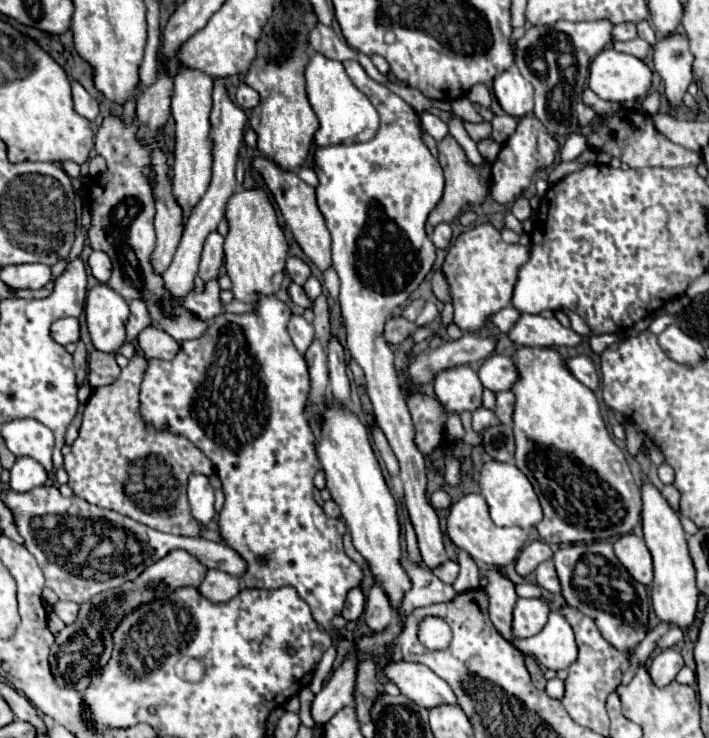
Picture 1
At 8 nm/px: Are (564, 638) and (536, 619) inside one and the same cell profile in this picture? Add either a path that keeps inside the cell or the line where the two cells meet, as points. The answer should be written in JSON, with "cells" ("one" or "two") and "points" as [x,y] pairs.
{"cells":"two","points":[[515,638],[528,638],[540,633],[546,626],[546,623],[548,623],[548,617],[552,610]]}

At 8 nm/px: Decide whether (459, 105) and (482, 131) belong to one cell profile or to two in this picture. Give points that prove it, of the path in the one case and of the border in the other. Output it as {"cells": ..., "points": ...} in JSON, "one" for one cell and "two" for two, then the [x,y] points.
{"cells":"two","points":[[464,122],[476,124],[481,123],[483,121]]}

